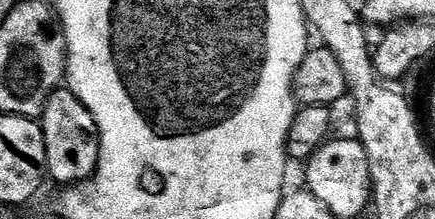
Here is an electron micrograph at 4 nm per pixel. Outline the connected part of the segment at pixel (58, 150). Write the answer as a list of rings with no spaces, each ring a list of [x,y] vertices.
[[[58,88],[50,94],[39,121],[45,137],[48,177],[65,182],[61,184],[76,184],[92,178],[99,160],[99,132],[84,104],[67,88]]]

